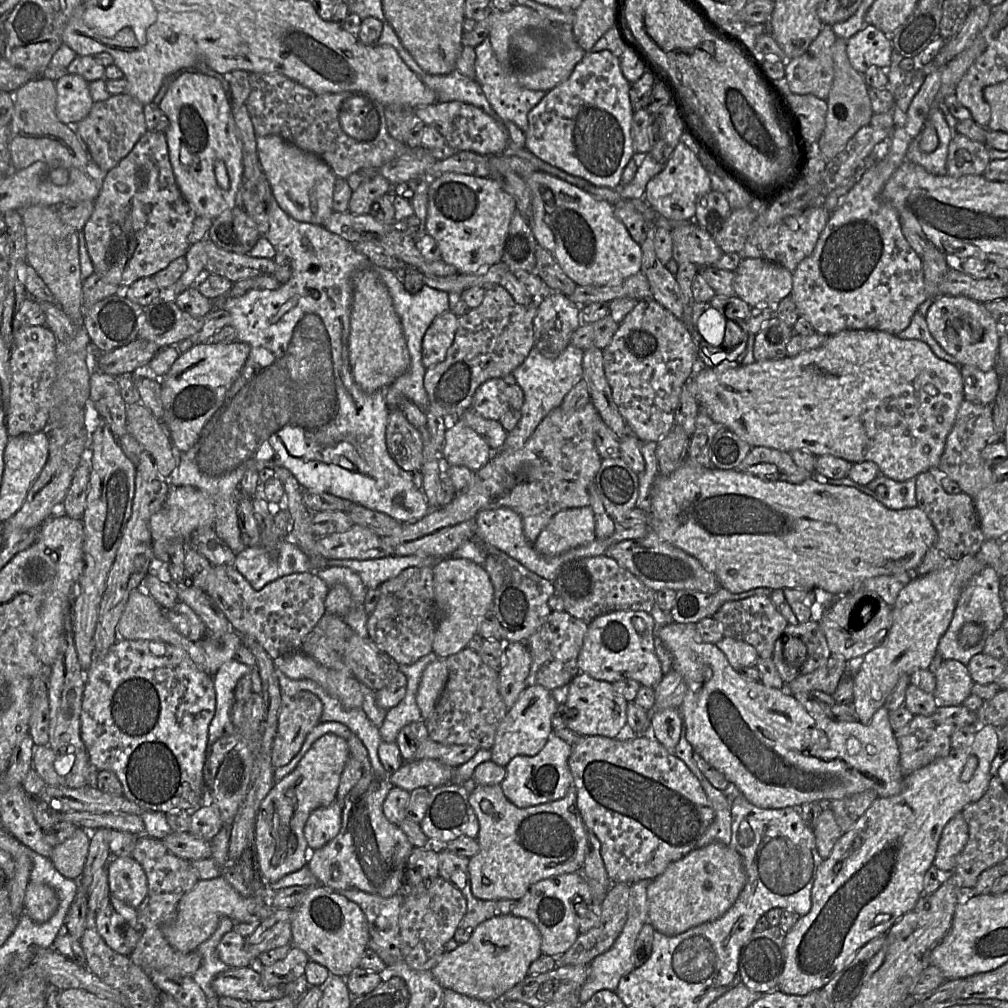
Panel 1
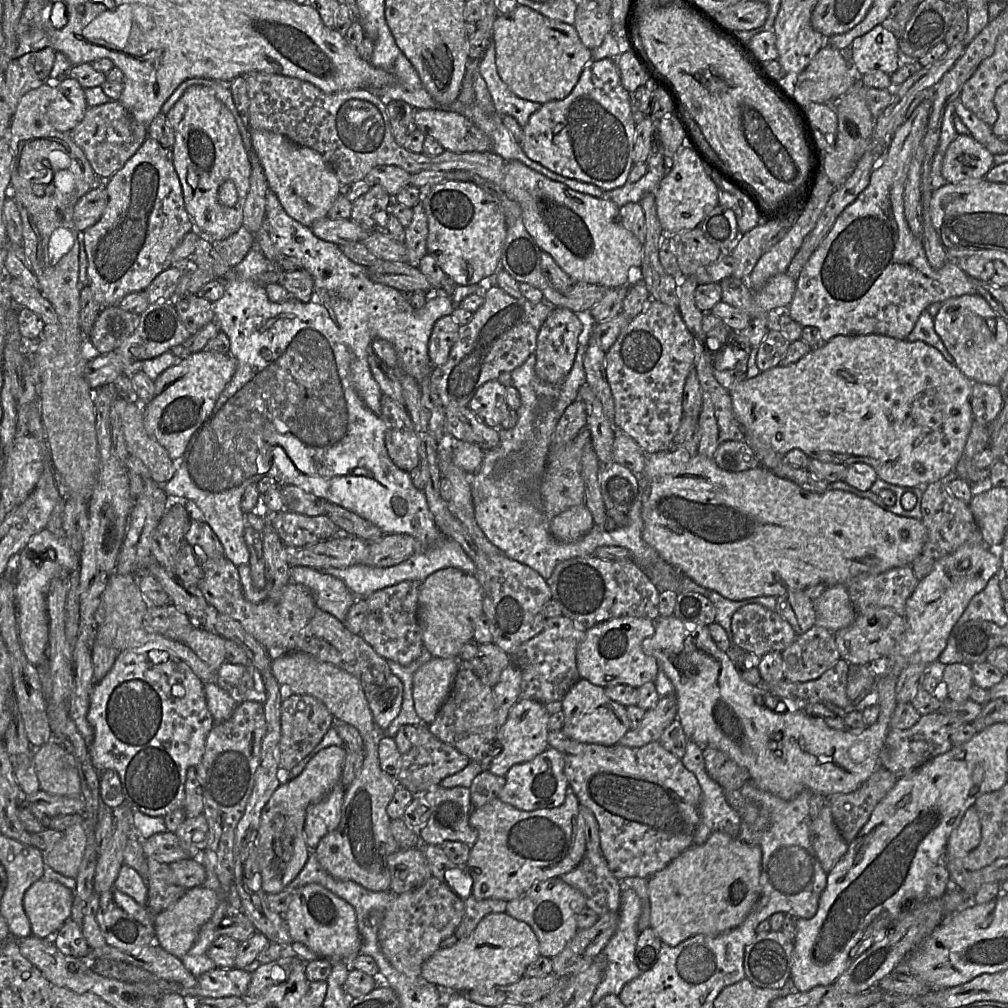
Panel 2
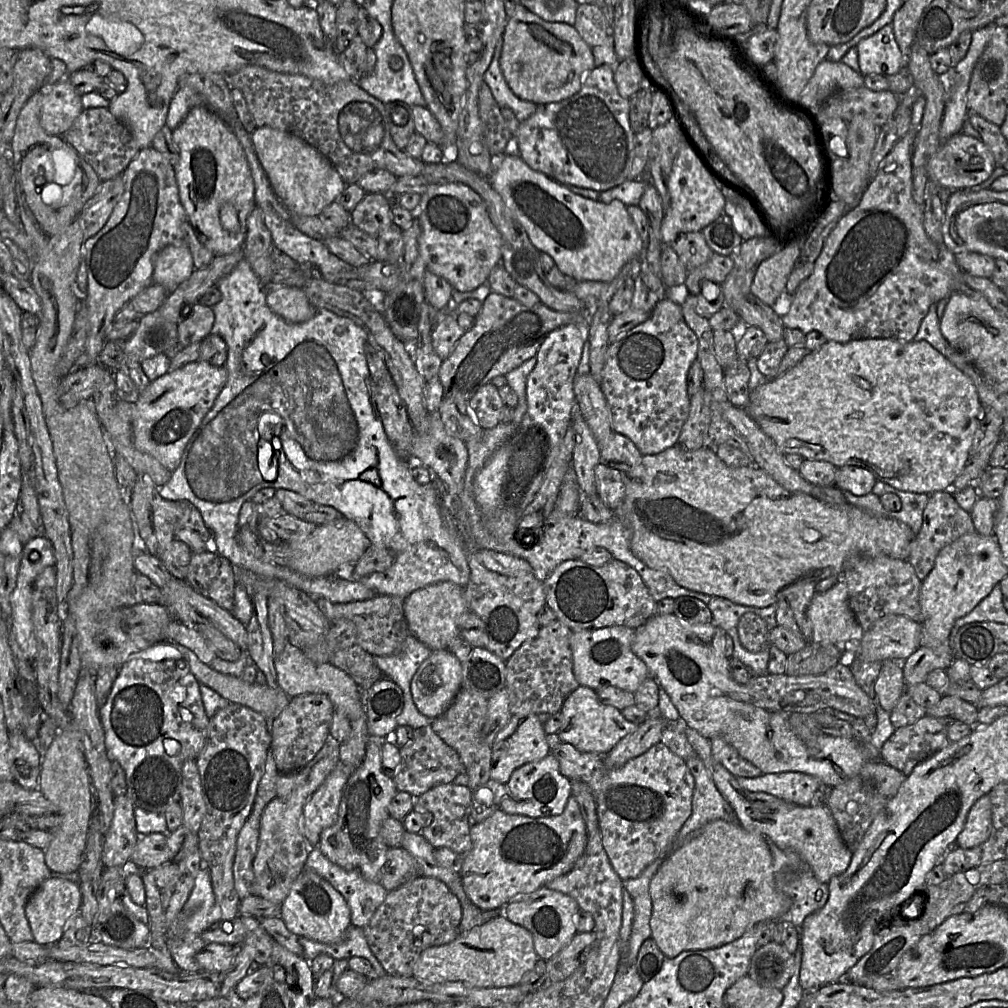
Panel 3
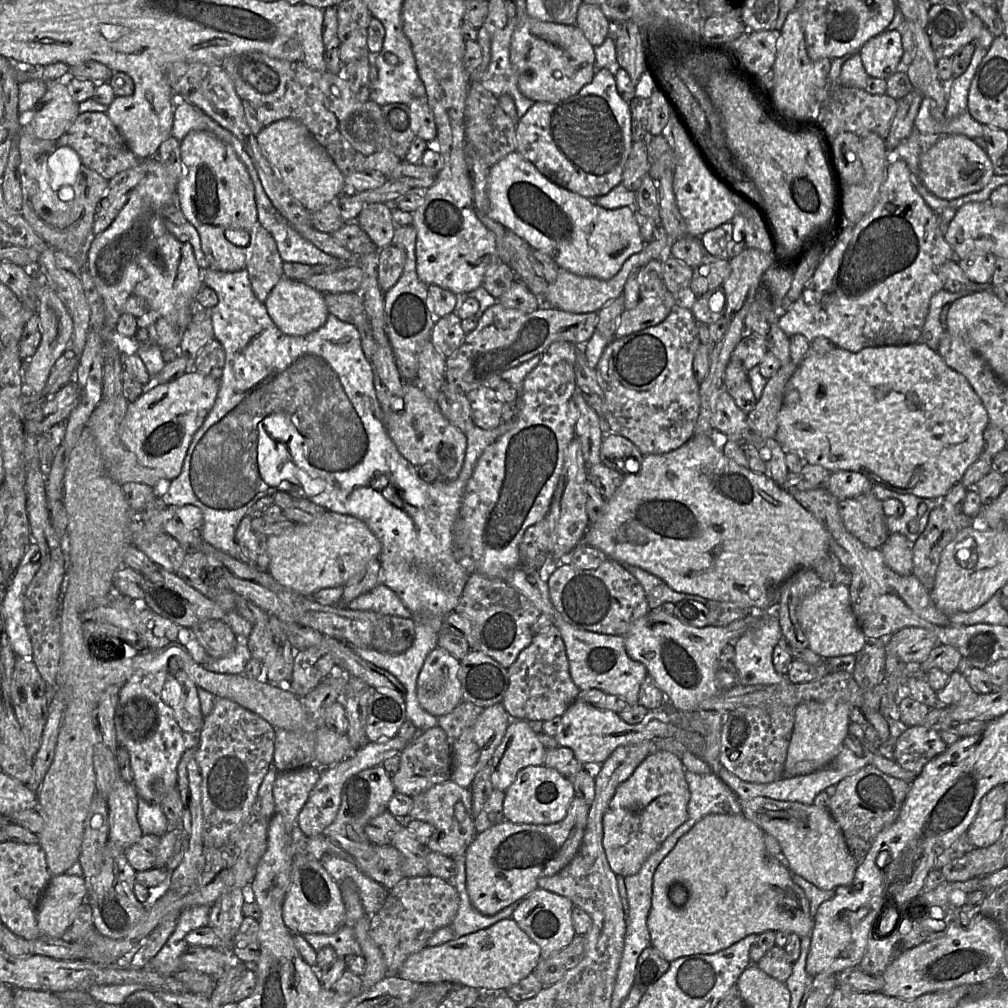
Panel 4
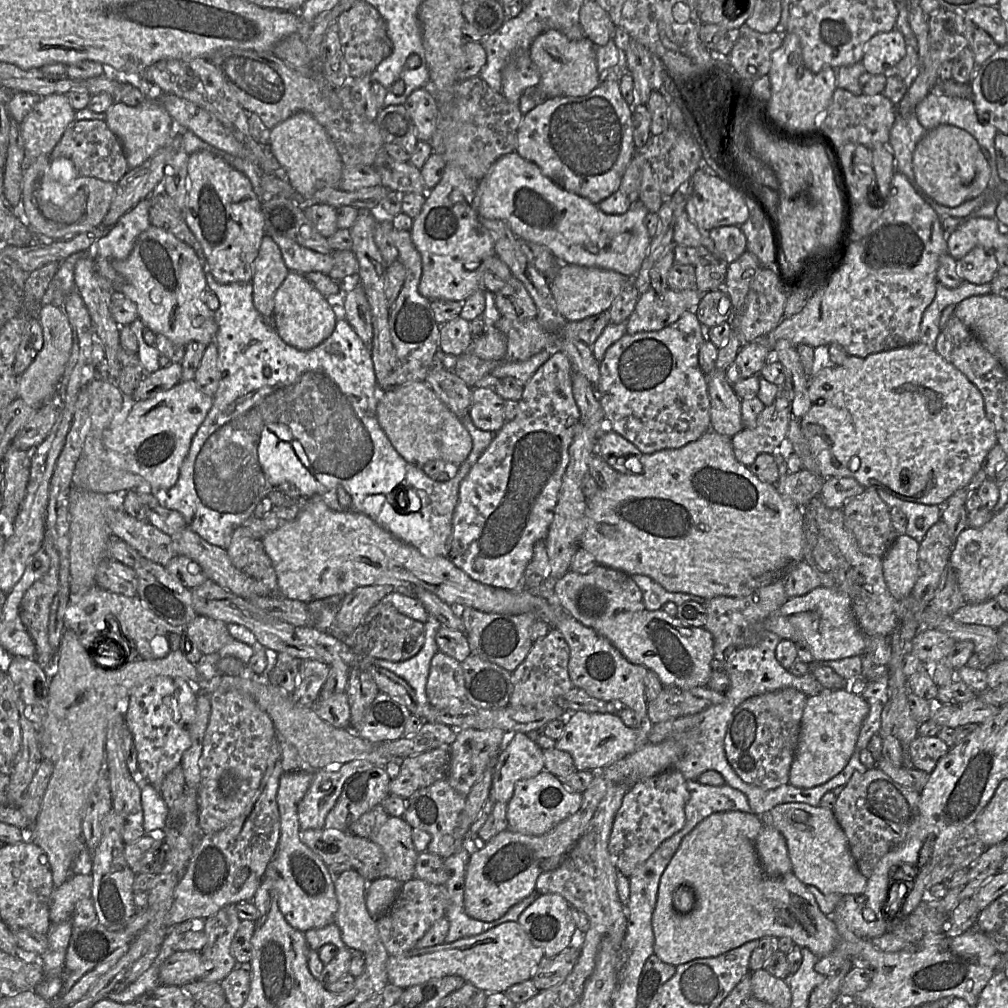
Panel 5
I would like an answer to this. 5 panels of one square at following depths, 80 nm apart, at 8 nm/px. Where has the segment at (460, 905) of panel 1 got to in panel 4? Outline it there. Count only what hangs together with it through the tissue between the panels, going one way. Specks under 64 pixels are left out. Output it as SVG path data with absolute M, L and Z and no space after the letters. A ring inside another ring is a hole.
M435 876L403 878L388 891L383 906L370 917L370 937L382 952L389 974L397 974L405 961L414 953L427 947L429 938L440 928L452 924L459 906L458 893L450 882Z

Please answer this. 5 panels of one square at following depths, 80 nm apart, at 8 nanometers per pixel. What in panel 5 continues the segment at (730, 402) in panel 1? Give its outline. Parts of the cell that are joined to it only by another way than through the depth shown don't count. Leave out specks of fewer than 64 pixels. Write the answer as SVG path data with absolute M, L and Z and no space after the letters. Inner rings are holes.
M920 342L866 357L849 356L841 365L817 367L808 376L810 408L801 418L800 425L818 465L819 473L824 478L852 477L865 489L880 488L901 500L943 506L955 491L971 481L982 468L989 451L998 443L995 428L986 415L984 399L979 389L962 372L944 360L935 348Z

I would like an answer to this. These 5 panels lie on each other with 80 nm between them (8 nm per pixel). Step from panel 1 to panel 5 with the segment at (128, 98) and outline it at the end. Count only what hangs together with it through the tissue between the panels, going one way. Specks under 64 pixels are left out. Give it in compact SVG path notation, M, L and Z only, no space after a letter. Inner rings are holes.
M75 120L55 146L50 158L54 160L59 157L70 159L78 176L94 177L114 184L129 170L122 144L104 120Z

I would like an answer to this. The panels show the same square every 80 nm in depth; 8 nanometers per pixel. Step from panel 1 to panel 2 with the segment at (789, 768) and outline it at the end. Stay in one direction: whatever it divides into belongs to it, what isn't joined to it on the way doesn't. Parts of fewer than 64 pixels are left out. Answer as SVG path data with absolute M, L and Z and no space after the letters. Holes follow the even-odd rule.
M673 615L659 617L655 620L653 636L643 641L642 647L656 659L659 669L663 670L672 683L678 701L677 718L689 741L724 752L749 772L749 781L759 789L784 800L790 800L804 790L829 798L835 794L855 791L880 767L880 753L891 730L891 716L898 704L898 671L888 671L877 679L876 690L880 706L877 721L859 733L852 733L850 730L830 728L823 720L798 709L790 700L744 681L736 665L716 646L708 626L685 624Z

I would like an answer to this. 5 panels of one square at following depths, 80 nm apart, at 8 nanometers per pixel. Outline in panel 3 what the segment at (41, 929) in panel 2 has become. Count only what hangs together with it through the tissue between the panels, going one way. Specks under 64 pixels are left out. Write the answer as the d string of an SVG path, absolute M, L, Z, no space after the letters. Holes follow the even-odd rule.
M56 877L45 879L28 898L25 916L34 938L39 944L52 945L58 942L69 921L80 911L81 888L78 883Z

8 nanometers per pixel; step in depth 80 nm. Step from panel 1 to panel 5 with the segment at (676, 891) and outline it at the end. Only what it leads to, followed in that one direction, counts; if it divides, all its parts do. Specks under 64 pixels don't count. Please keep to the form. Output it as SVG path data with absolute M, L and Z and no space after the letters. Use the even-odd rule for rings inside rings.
M717 812L703 819L683 837L661 875L652 915L654 954L661 961L676 967L695 959L719 956L749 941L766 936L790 938L795 945L808 948L818 957L834 951L840 940L837 926L831 916L821 912L806 885L792 872L780 877L769 877L764 872L755 847L761 828L759 816L753 813ZM679 888L689 889L693 894L687 898L687 908L671 906L672 895Z

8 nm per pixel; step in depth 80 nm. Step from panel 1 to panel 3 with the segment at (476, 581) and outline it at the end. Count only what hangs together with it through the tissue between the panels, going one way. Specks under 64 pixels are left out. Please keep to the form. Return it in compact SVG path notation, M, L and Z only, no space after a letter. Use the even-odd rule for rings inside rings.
M444 581L415 590L404 604L405 618L410 634L432 651L449 649L453 640L460 637L459 618L468 611L464 587Z

